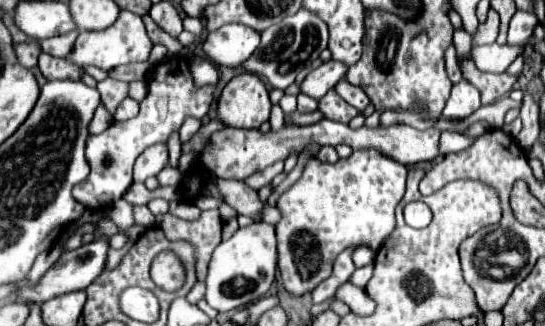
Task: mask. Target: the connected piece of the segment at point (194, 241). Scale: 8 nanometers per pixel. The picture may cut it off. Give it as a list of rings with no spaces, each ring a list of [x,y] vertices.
[[[203,211],[195,221],[183,221],[171,213],[157,215],[155,225],[165,231],[169,241],[187,241],[195,249],[195,273],[203,281],[213,249],[221,243],[221,215],[219,211]]]

